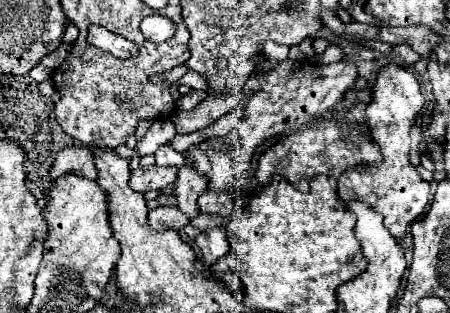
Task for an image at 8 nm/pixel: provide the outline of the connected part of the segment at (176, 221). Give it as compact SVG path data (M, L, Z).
M162 205L162 207L158 207L158 209L154 209L154 211L150 211L150 215L148 215L148 219L150 219L150 225L154 227L154 229L184 229L188 223L190 223L190 219L188 219L188 215L184 215L184 213L180 213L180 209L174 205L174 207L170 207L170 205Z

